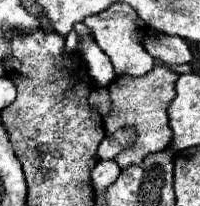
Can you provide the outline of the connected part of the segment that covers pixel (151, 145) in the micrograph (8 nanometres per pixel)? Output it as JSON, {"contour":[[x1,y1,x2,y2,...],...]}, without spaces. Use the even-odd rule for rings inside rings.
{"contour":[[155,64,145,76,139,78,115,78,109,84,109,94,111,94,111,110,105,122,105,132,111,134,121,126,133,126,137,130,137,142,129,148,125,148,115,162,125,168,129,164,139,164,147,154,163,150,171,142,171,128,167,120,167,104,175,96,175,80,177,72,163,64]]}

